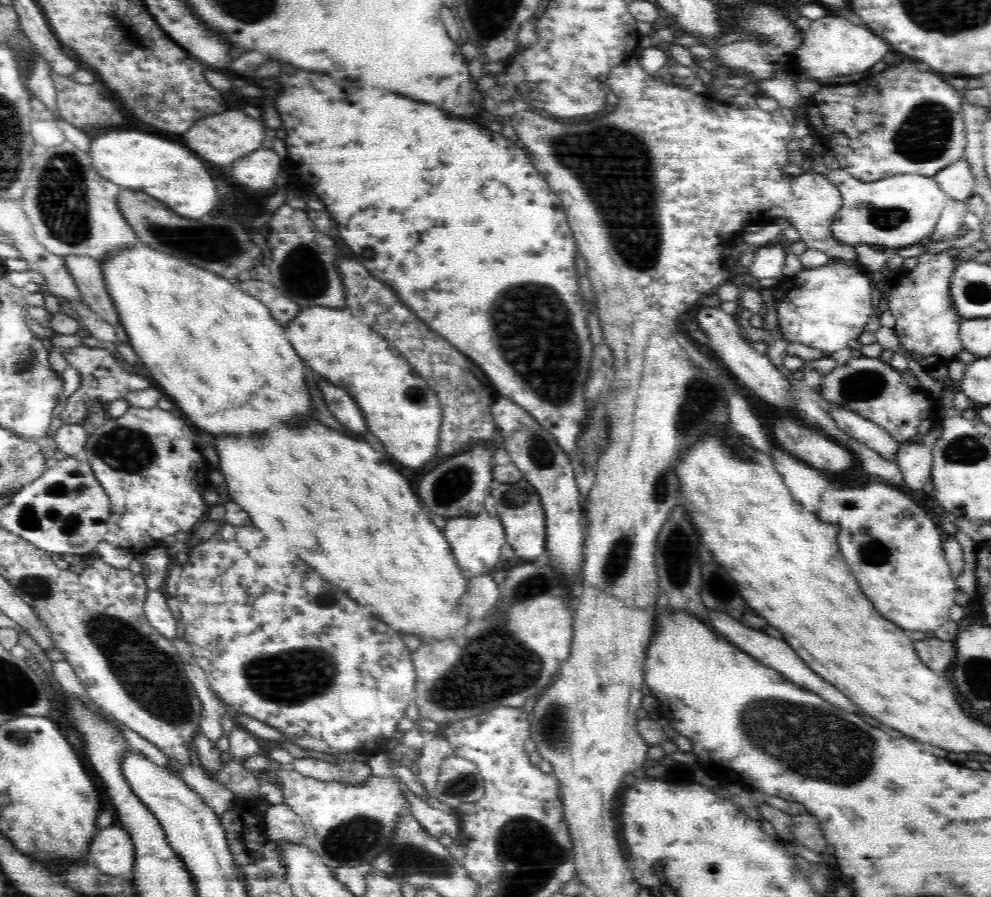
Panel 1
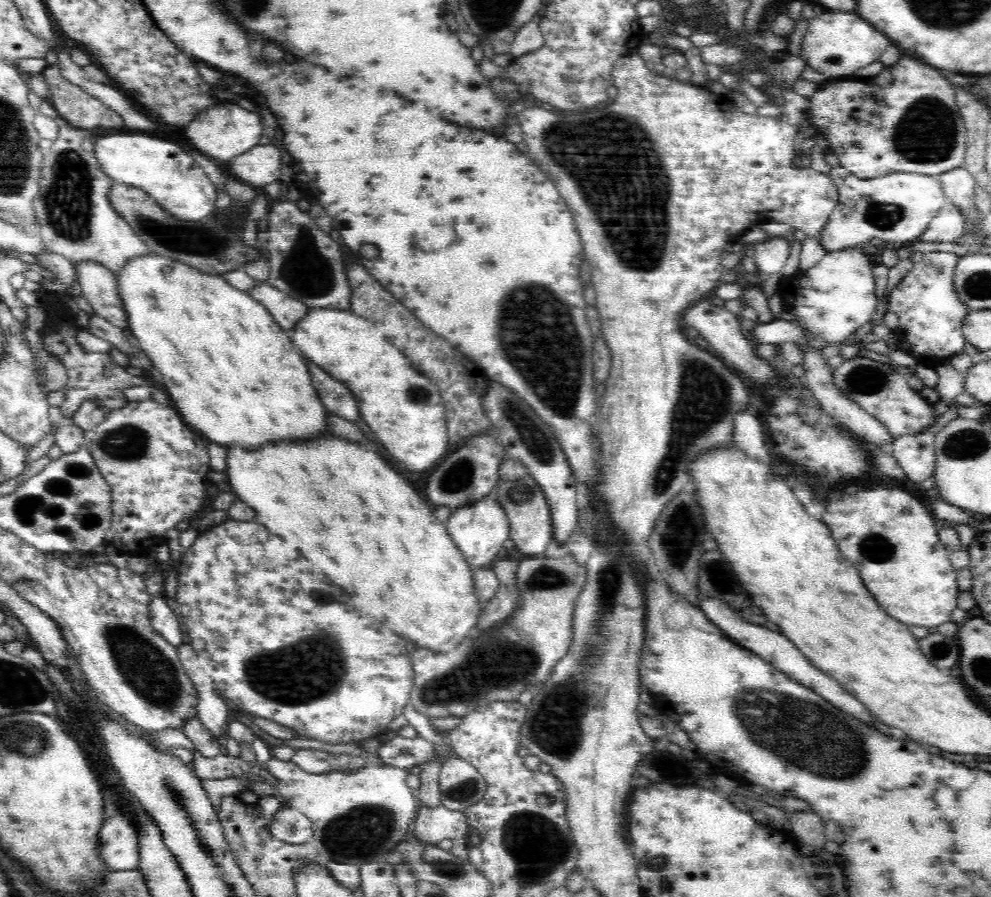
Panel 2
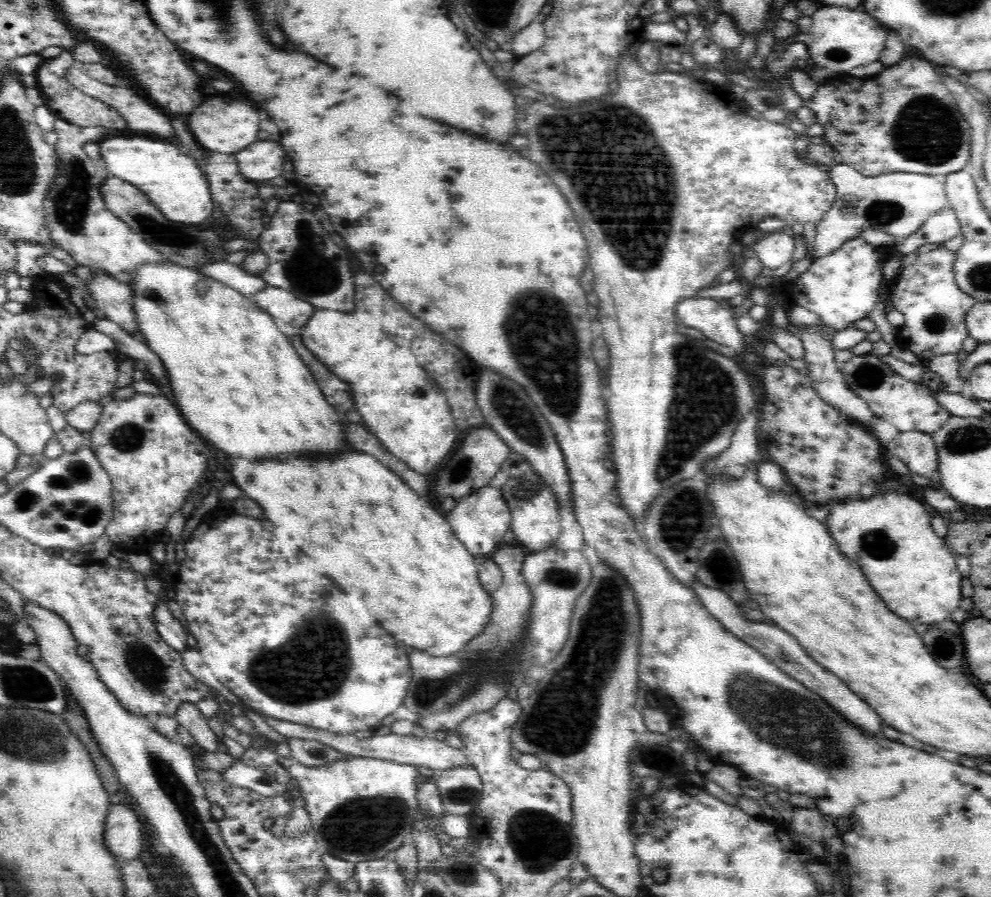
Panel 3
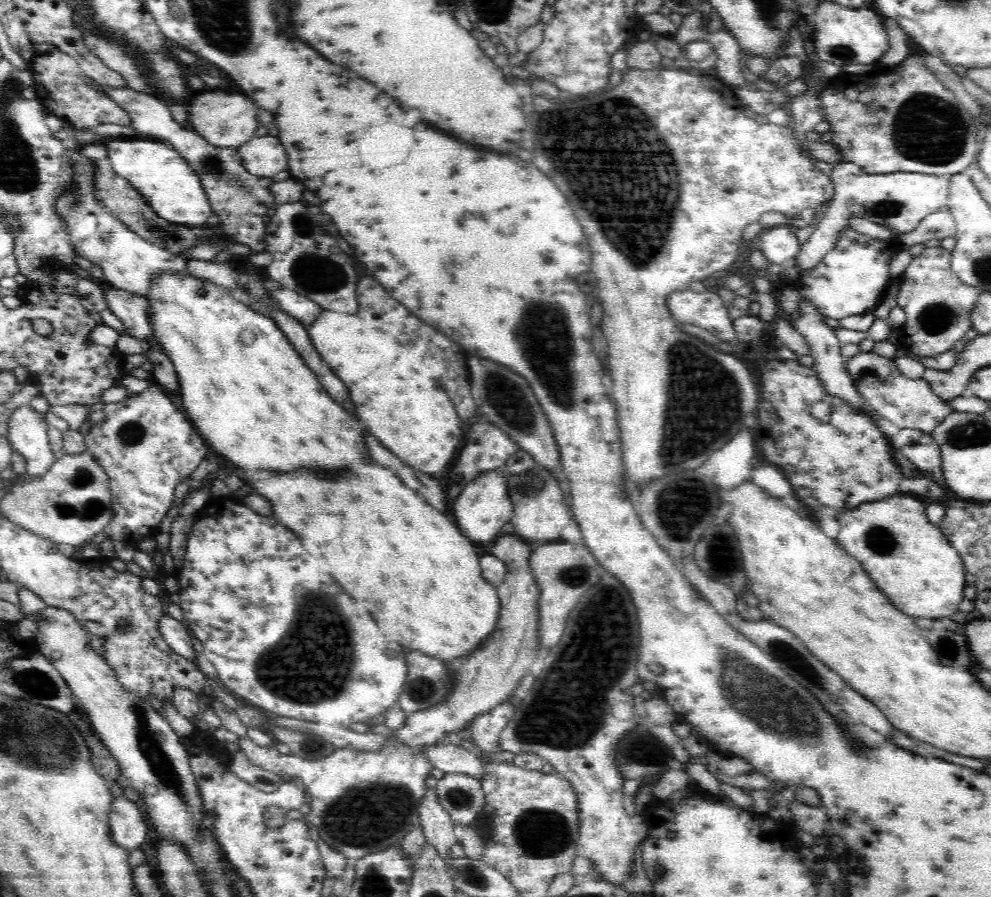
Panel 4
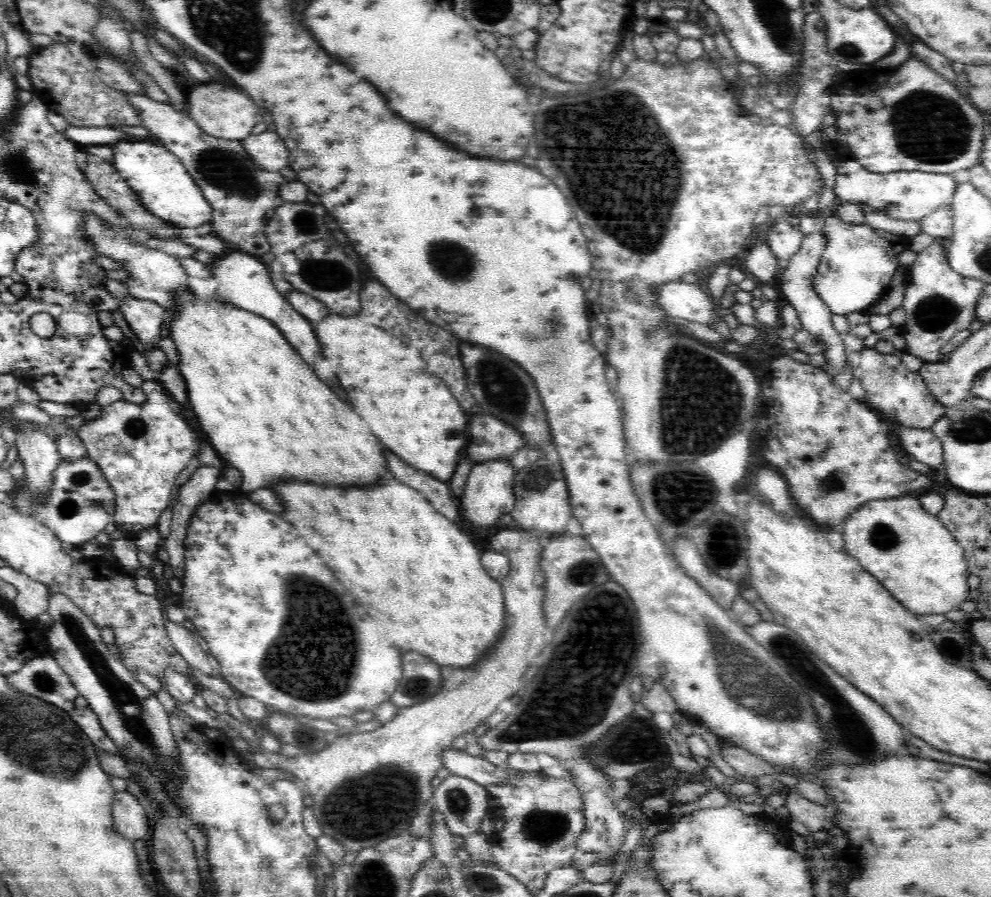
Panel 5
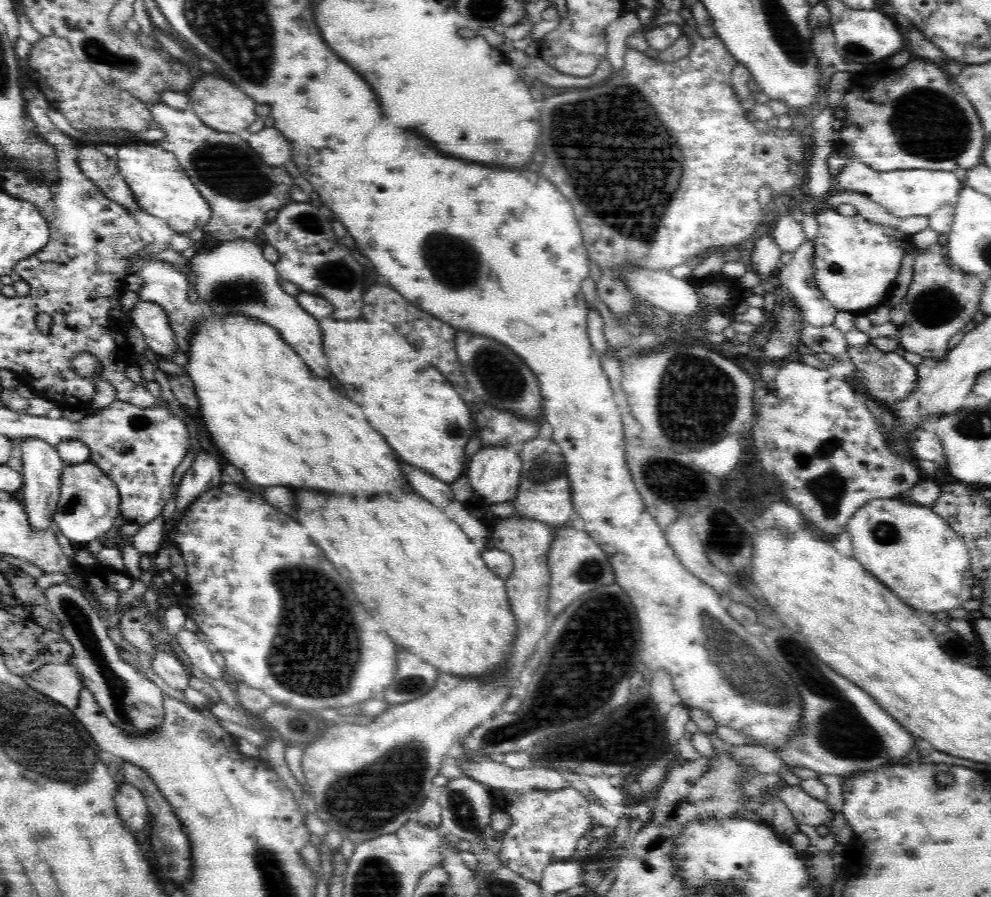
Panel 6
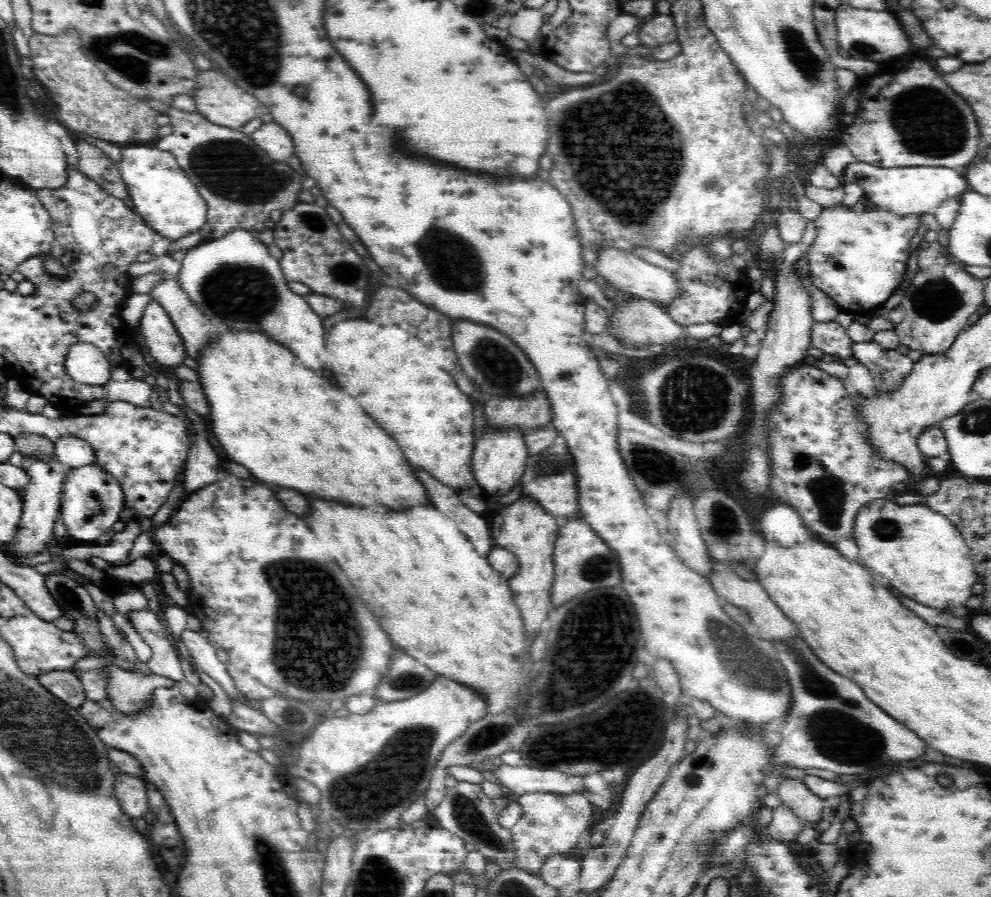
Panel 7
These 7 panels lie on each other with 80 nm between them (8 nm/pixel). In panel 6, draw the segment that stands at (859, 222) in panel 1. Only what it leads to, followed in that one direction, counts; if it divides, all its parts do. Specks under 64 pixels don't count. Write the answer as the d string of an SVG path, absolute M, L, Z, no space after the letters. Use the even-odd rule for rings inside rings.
M858 160L848 161L836 178L835 189L843 192L856 192L884 206L889 212L900 218L908 216L928 216L943 204L954 205L964 183L950 170L912 170L878 171ZM806 240L793 252L792 260L780 269L778 280L782 292L795 298L795 306L805 323L815 327L830 326L838 310L818 290L813 260L813 240Z

